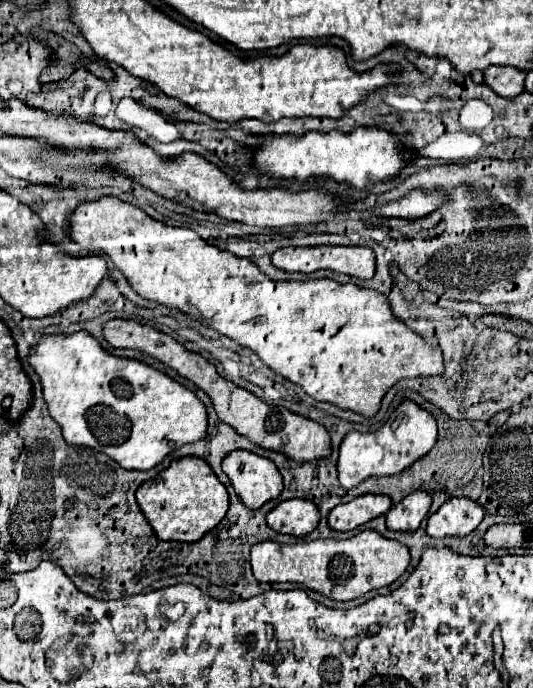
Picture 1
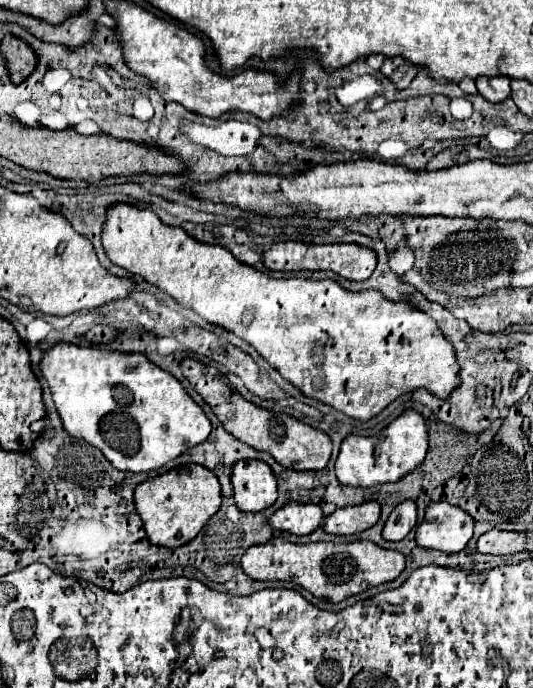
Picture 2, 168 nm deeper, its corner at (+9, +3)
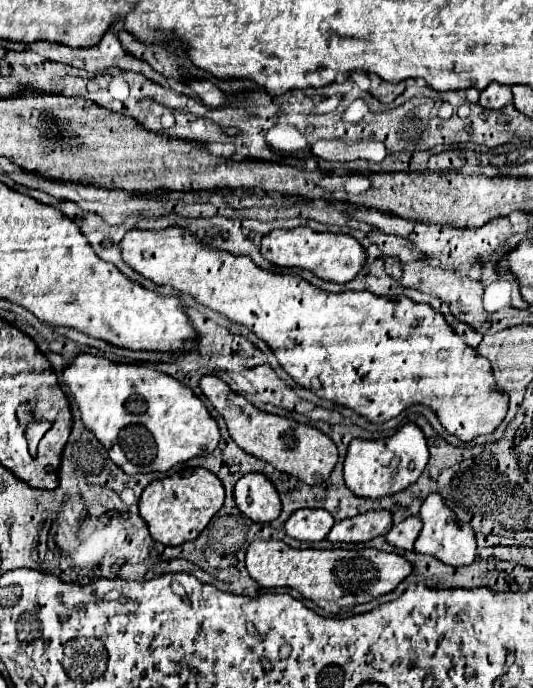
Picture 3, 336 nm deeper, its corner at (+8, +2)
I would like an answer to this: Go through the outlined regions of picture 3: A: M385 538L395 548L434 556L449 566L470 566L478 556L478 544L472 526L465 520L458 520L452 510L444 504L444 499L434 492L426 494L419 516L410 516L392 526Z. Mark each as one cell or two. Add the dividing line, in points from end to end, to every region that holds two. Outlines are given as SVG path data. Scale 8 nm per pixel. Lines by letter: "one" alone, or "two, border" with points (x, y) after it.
A: two, border (419, 516), (421, 528), (413, 544), (414, 550)

